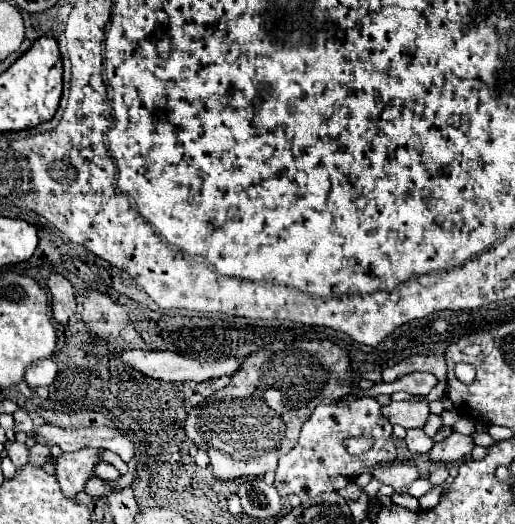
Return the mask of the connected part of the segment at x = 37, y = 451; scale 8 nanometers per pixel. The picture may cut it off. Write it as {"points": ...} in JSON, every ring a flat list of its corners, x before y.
{"points":[[36,443,35,446,30,449,29,462,34,466,42,468,46,463,51,463,48,459,50,456,51,453,48,446]]}

